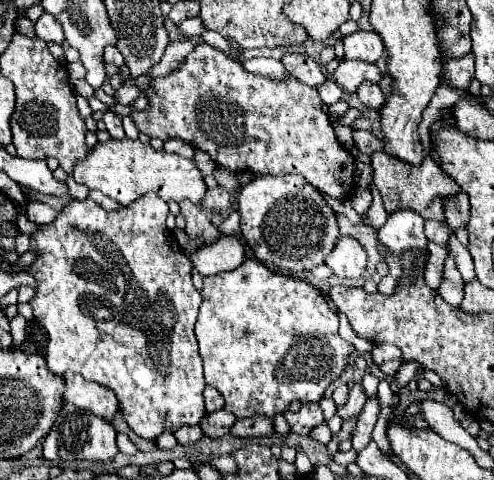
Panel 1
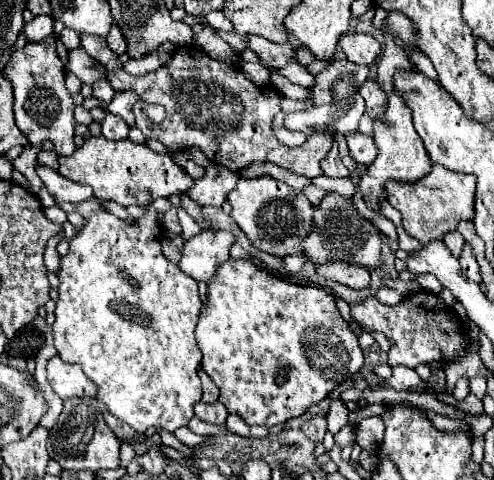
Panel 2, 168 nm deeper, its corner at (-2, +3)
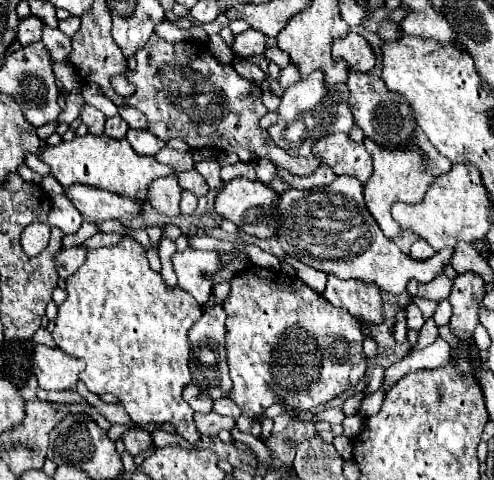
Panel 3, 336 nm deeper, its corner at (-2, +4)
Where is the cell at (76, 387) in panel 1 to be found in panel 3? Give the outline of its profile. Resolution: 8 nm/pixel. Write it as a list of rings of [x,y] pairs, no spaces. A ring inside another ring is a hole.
[[[34,346],[32,370],[42,390],[70,390],[78,382],[78,374],[84,370],[84,360],[76,360],[60,352],[60,348]]]

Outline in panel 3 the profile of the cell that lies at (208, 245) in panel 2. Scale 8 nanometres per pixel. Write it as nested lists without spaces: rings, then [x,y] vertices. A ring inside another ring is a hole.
[[[186,248],[184,252],[176,252],[170,262],[178,276],[178,286],[190,296],[194,296],[200,306],[206,304],[212,288],[210,274],[216,274],[220,270],[218,252]]]

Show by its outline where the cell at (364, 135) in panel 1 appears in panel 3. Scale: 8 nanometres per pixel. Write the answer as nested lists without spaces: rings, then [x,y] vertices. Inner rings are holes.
[[[330,134],[314,142],[312,154],[320,158],[336,176],[354,176],[362,184],[372,176],[372,158],[364,144],[348,138],[348,134]]]

